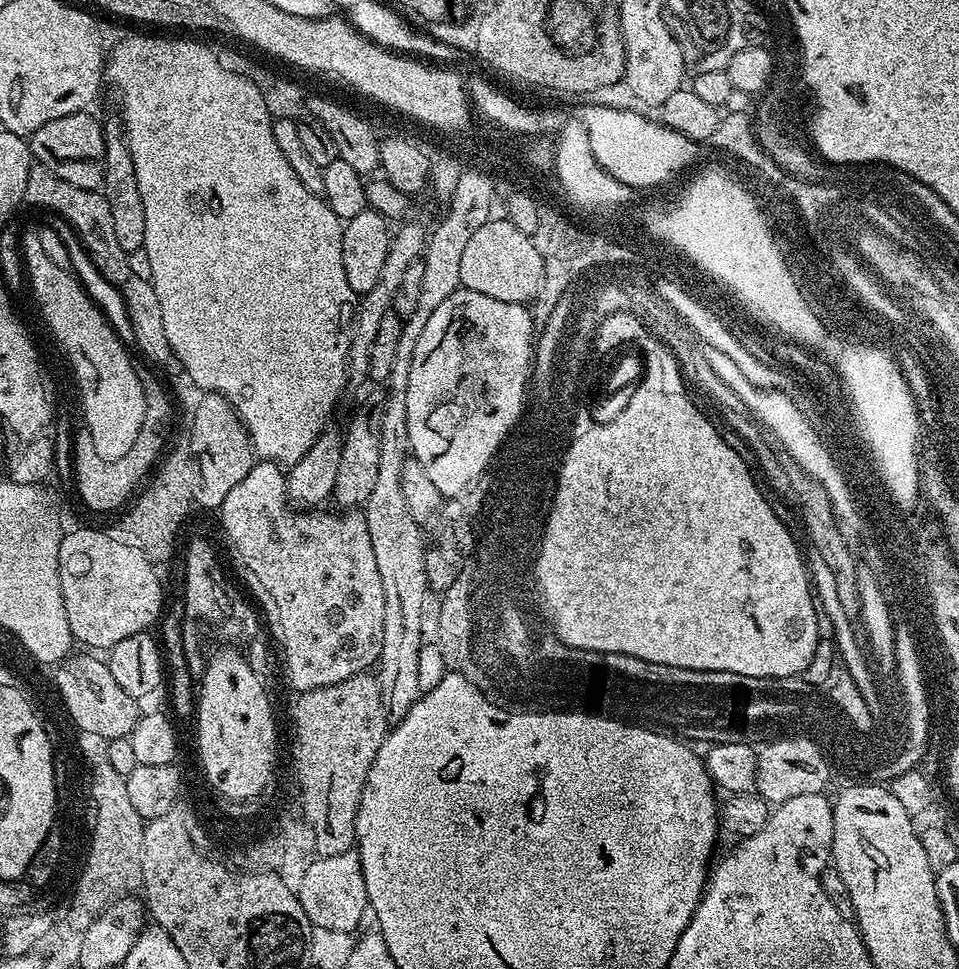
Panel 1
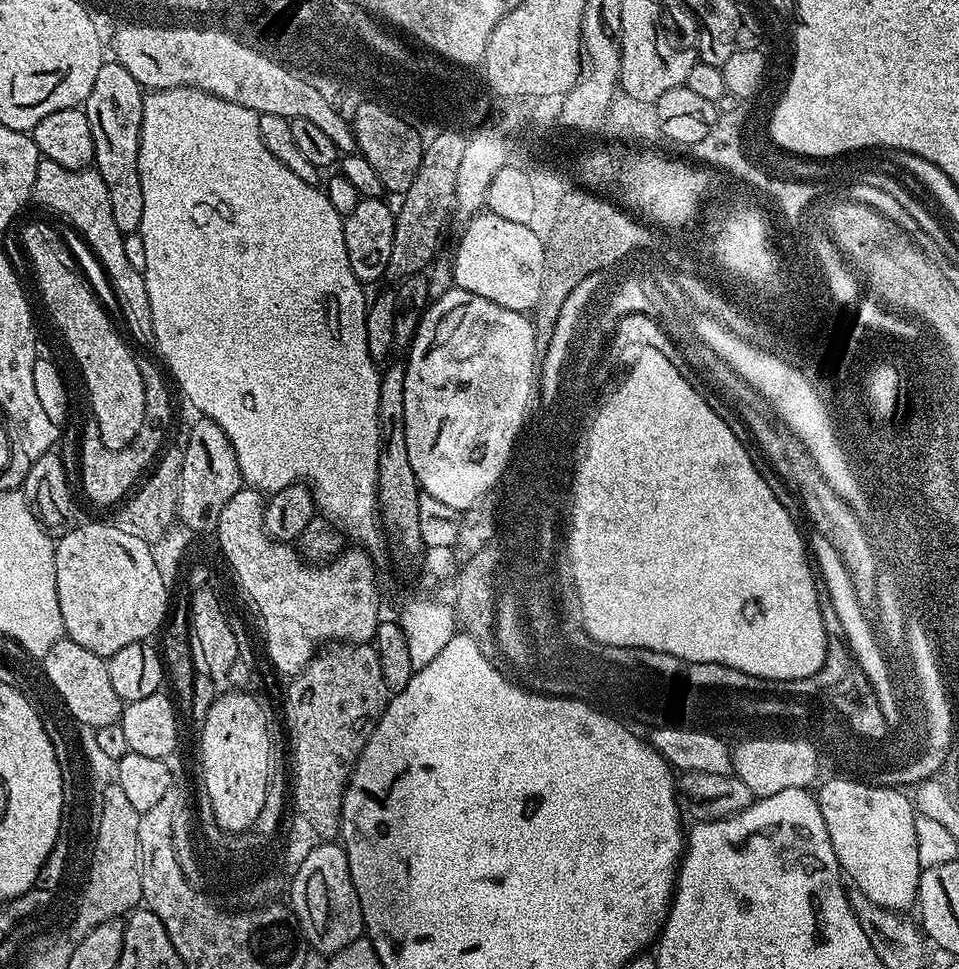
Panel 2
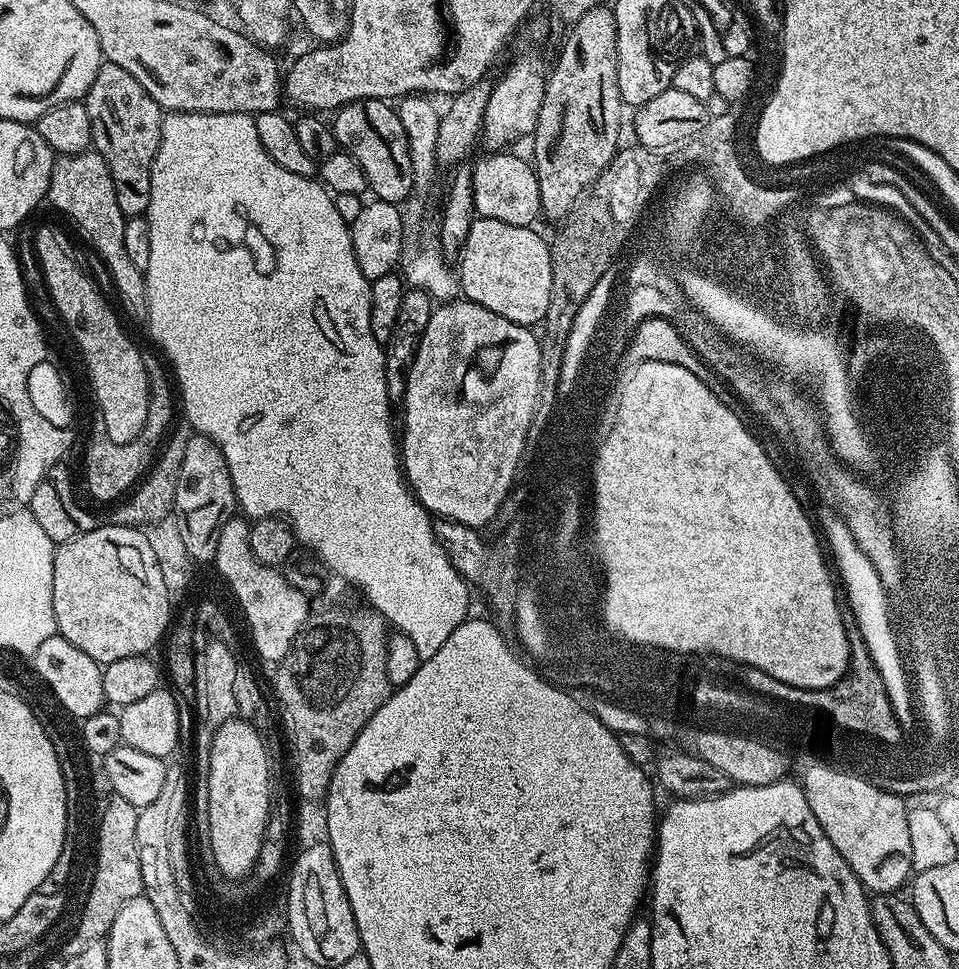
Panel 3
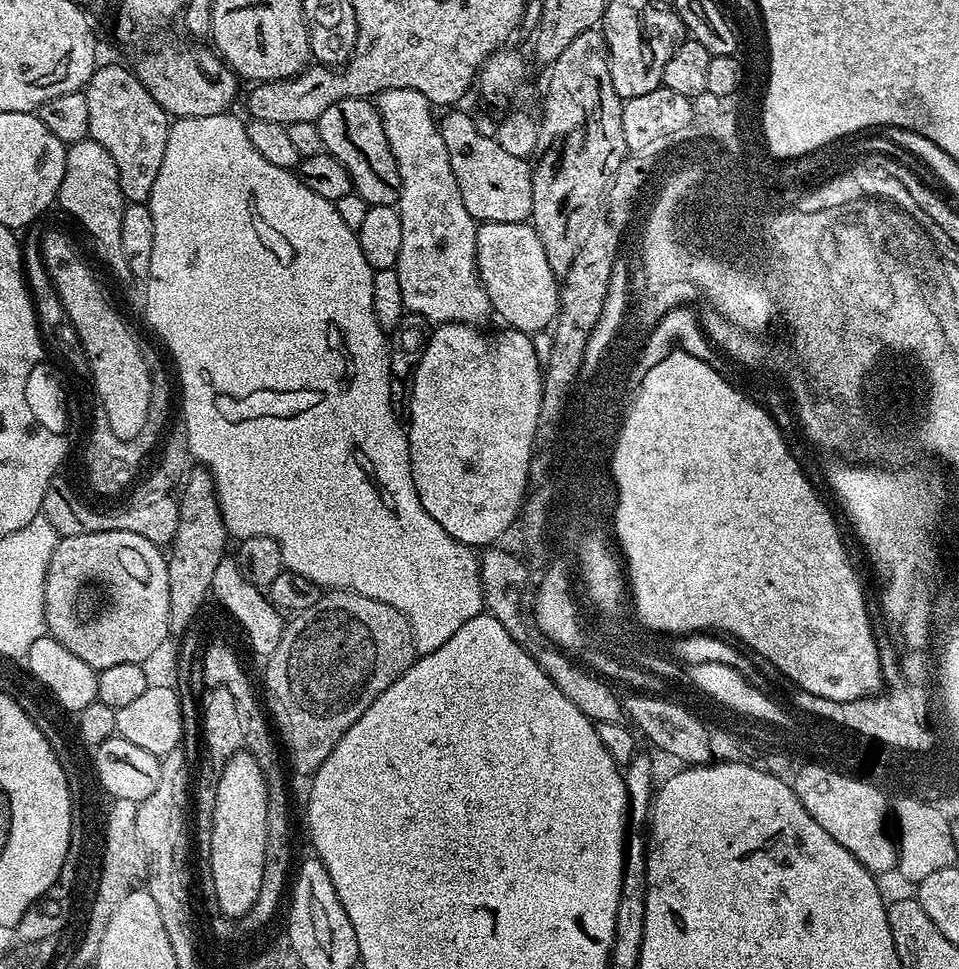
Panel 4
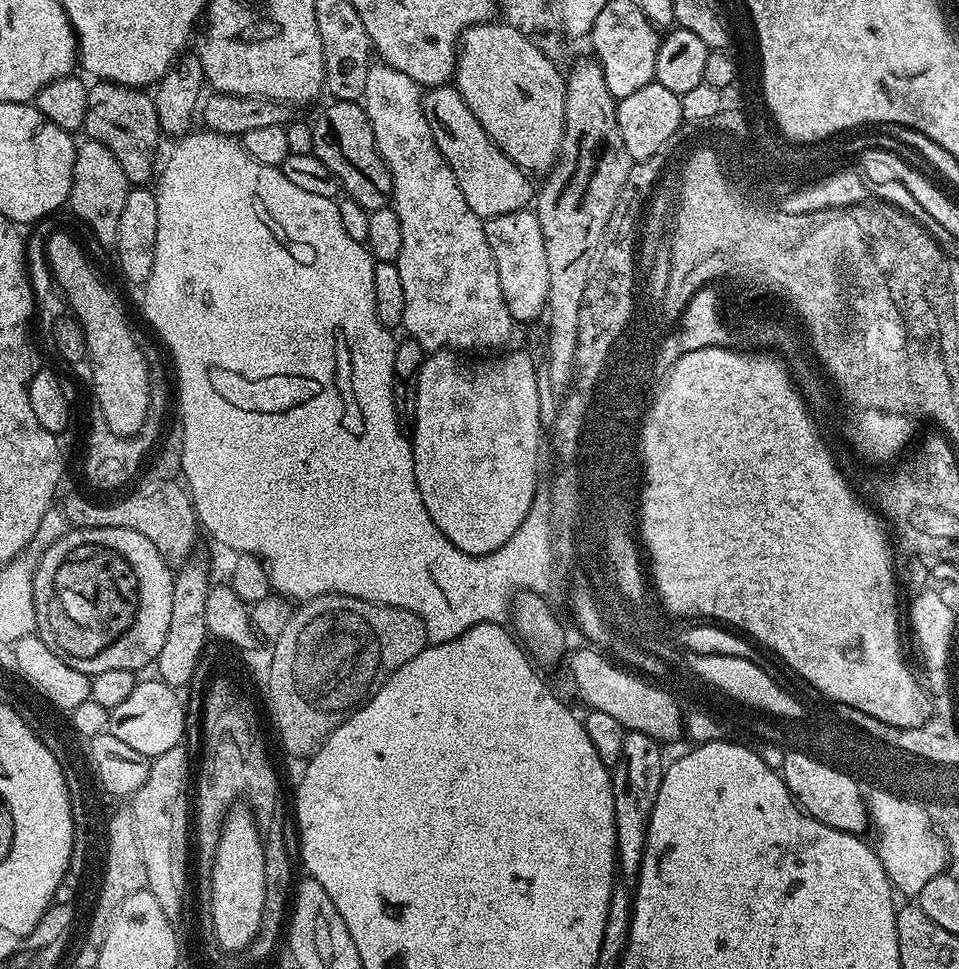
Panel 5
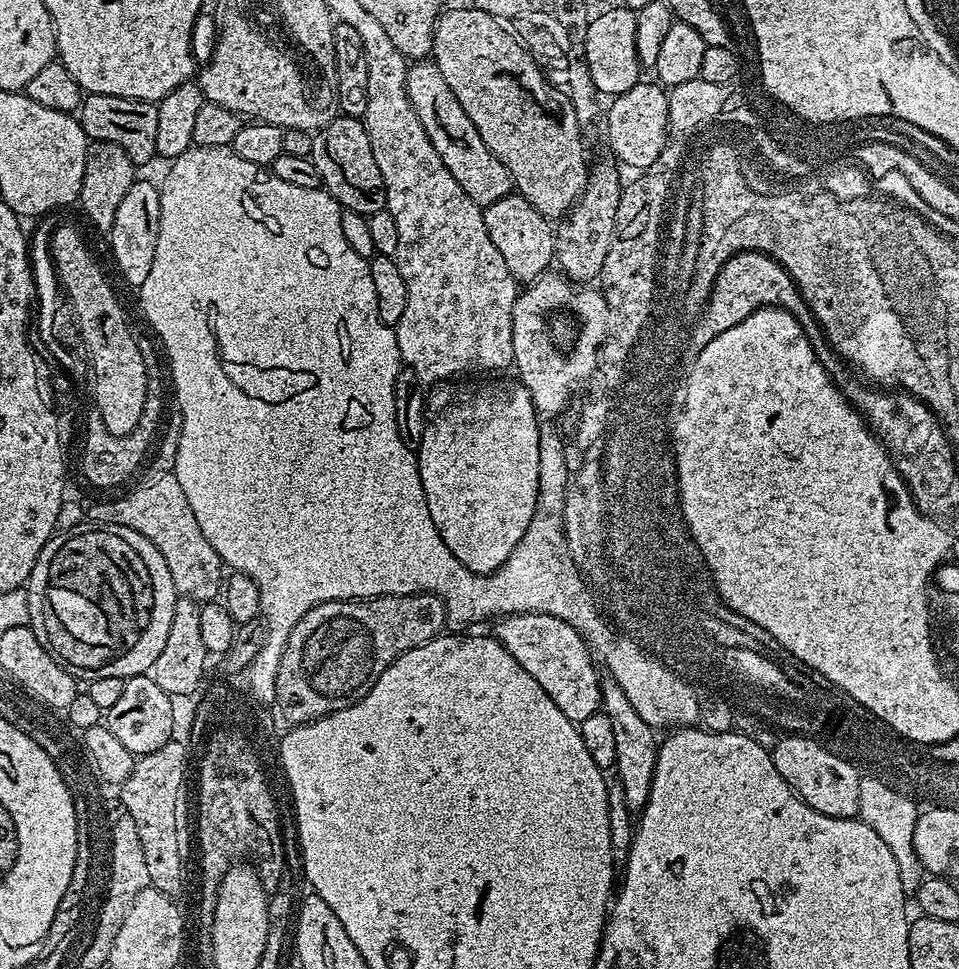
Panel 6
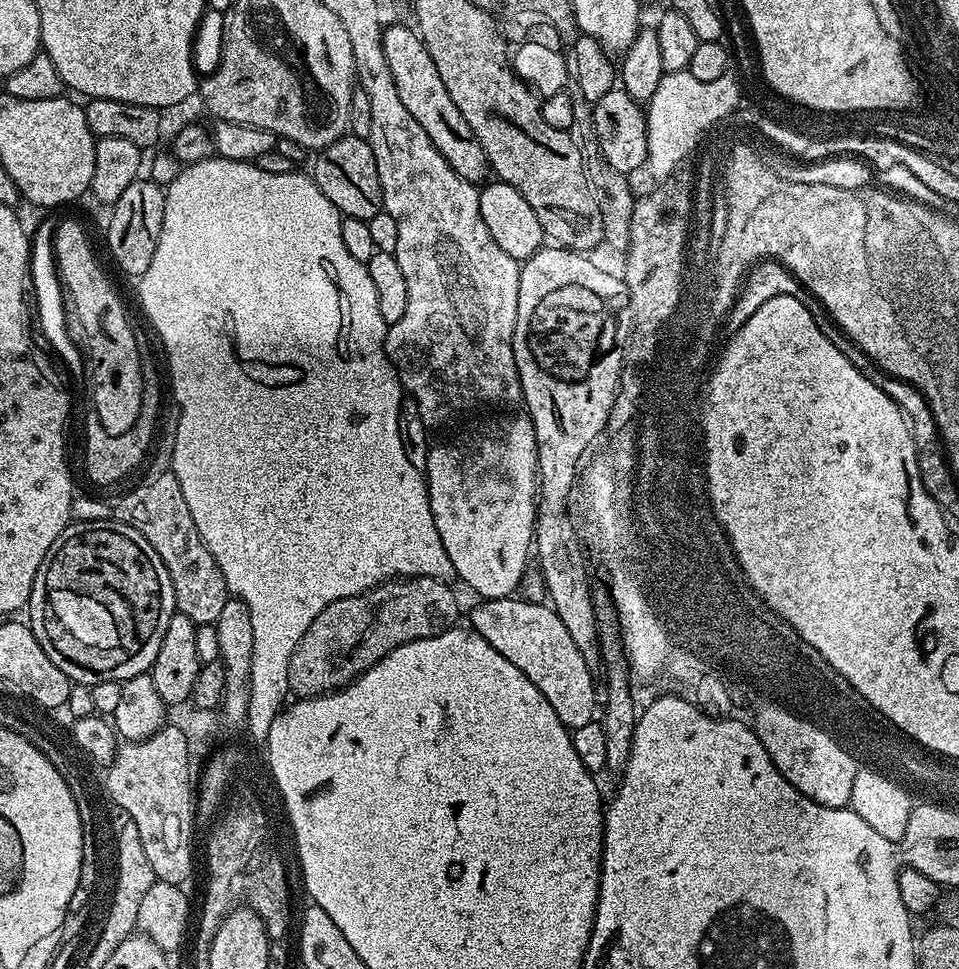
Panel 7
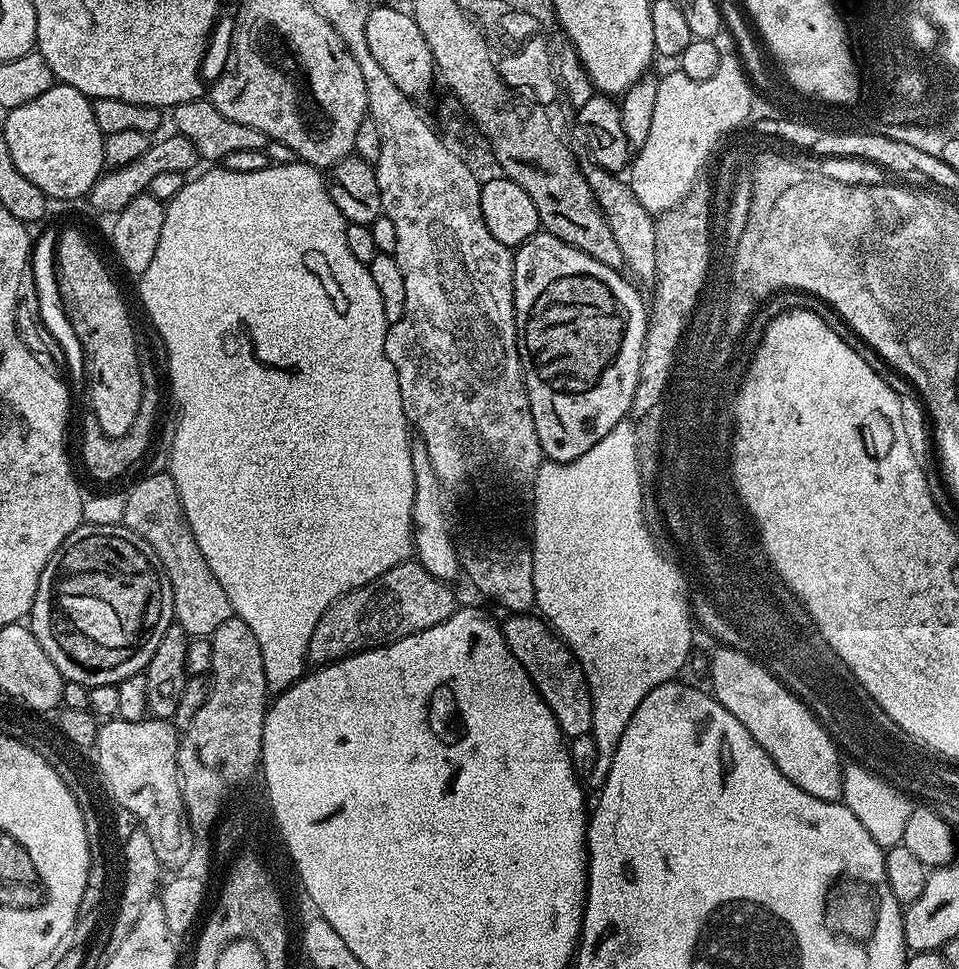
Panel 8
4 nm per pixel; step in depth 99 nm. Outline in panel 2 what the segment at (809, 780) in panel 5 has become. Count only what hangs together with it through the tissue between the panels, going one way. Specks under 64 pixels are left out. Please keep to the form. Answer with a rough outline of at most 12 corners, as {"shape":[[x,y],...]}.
{"shape":[[819,785],[841,873],[870,902],[916,904],[911,799]]}

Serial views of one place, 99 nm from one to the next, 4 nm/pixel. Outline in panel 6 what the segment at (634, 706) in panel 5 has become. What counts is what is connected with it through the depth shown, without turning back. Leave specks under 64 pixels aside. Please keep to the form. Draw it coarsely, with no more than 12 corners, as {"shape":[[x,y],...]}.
{"shape":[[499,617],[499,643],[572,723],[600,704],[598,668],[569,623]]}

